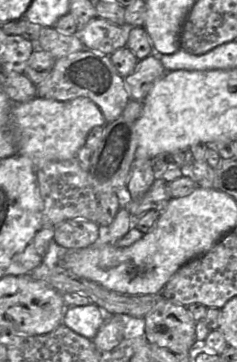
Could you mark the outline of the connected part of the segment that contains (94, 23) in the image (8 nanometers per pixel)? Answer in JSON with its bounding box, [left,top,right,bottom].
[78,16,127,55]

